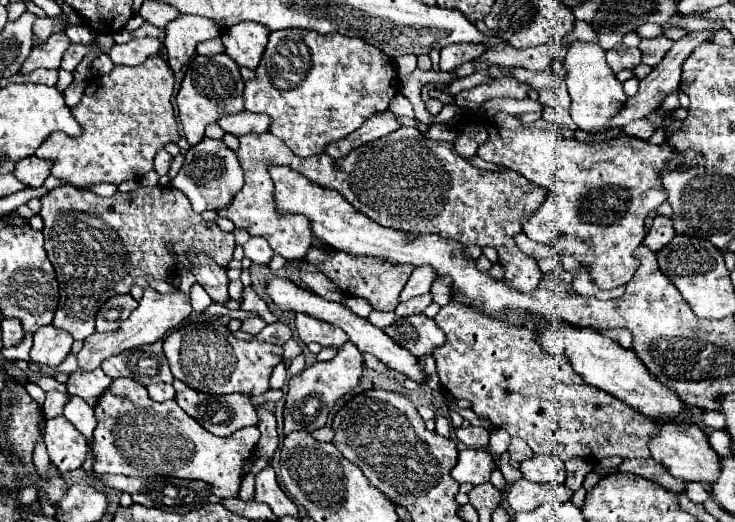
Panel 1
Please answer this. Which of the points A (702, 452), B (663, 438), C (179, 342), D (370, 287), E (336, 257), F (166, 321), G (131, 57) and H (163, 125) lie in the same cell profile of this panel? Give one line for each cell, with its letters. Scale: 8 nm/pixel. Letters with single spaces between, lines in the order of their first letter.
A B
C
D E
F
G
H

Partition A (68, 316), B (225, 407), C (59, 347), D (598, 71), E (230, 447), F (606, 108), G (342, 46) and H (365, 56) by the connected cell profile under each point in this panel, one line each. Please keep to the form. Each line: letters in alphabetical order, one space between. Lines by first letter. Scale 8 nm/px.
A
B
C
D F
E
G H

